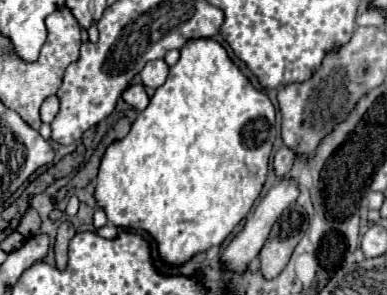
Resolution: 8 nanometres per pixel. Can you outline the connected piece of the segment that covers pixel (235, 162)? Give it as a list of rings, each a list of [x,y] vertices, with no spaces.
[[[187,40],[179,62],[169,68],[167,82],[155,90],[149,106],[137,116],[129,134],[107,148],[97,176],[95,198],[109,222],[119,228],[147,230],[157,240],[161,258],[179,266],[211,246],[221,246],[249,214],[267,178],[273,142],[275,108],[269,96],[247,80],[217,40]]]

